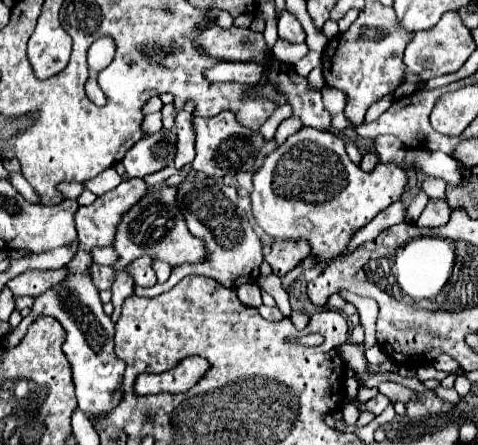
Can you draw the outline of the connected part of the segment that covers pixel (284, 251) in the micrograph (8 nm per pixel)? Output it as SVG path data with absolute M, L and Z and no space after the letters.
M276 240L272 244L272 252L266 256L266 262L272 266L272 272L276 276L284 276L308 254L310 248L306 240Z

